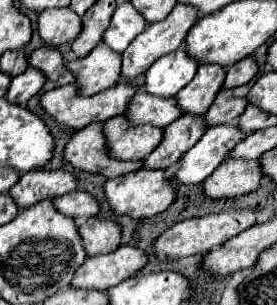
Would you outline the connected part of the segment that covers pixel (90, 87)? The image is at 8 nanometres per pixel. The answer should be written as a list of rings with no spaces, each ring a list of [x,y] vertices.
[[[99,44],[85,58],[65,62],[65,68],[75,74],[79,94],[93,96],[101,90],[111,88],[119,80],[121,54]]]

